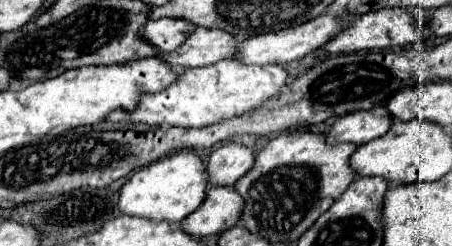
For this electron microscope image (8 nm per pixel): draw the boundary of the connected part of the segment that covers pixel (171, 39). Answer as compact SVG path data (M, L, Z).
M157 19L147 21L139 29L139 37L143 37L149 45L157 47L159 51L175 51L191 31L193 25L183 19Z

